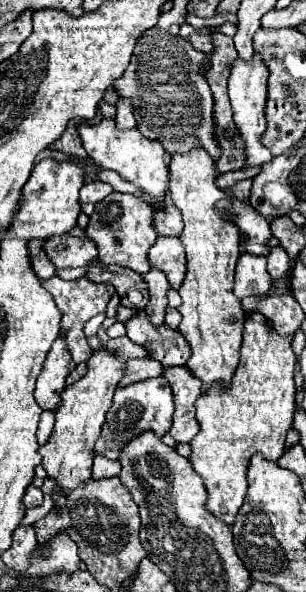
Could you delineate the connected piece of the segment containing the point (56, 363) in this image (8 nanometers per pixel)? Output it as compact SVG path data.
M58 335L58 341L54 341L44 371L40 373L38 381L36 381L36 401L42 409L48 411L56 411L60 405L60 393L66 387L66 377L70 371L74 371L74 361L72 355L68 351L68 345L64 341L64 335Z

